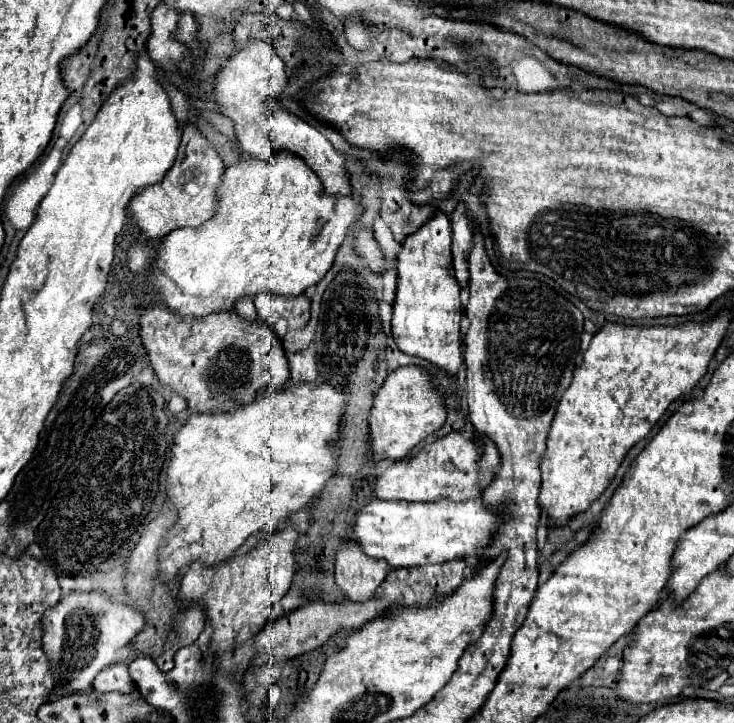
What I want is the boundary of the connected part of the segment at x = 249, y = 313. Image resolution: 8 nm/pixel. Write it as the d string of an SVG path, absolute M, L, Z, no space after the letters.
M241 298L235 306L235 312L245 320L257 320L257 310L253 306L253 298Z

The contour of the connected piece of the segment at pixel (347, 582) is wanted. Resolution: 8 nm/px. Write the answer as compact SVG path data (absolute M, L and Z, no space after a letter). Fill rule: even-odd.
M353 542L341 544L335 558L335 584L347 600L367 602L385 580L387 572L385 560L365 556Z

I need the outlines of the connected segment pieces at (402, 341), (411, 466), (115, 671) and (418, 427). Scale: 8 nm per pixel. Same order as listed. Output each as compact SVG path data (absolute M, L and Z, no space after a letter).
M443 212L407 236L403 250L397 256L397 298L393 304L393 338L401 352L429 360L447 374L457 376L461 354L461 300L459 284L455 280L453 256L451 256L451 226Z
M451 432L431 444L427 444L415 458L401 460L375 476L373 492L379 500L403 500L403 502L431 502L431 500L471 500L479 498L481 490L493 480L499 468L499 452L495 444L475 446L475 440L465 440L461 432Z
M117 662L117 664L107 666L103 672L99 672L97 678L95 678L93 688L95 688L97 692L111 692L111 690L131 692L135 686L133 686L133 680L131 680L131 676L129 676L127 664Z
M403 366L385 378L373 398L369 412L369 460L405 458L421 440L437 432L445 424L445 406L439 392L429 382L429 374L417 366Z

